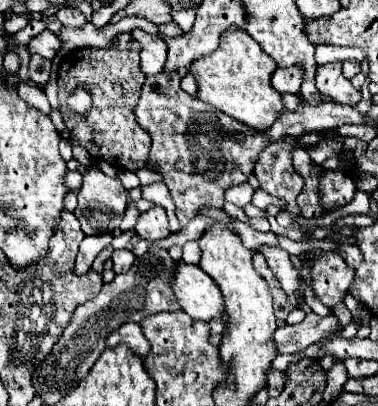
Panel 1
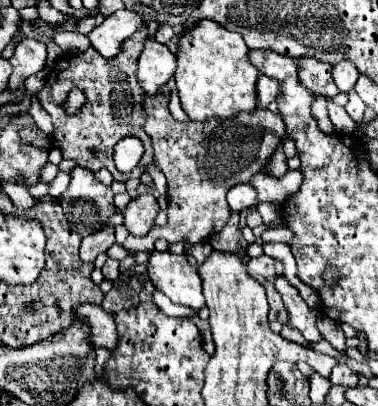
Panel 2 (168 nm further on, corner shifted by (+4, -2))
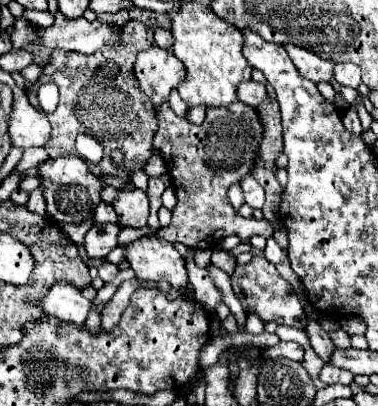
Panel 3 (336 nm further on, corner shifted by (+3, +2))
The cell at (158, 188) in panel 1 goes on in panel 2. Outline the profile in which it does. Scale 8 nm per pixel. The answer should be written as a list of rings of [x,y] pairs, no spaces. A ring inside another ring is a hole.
[[[203,242],[203,246],[187,246],[187,244],[185,244],[185,250],[191,252],[191,256],[199,262],[199,266],[201,266],[201,264],[207,260],[207,256],[213,252],[213,248],[211,248],[209,242]]]

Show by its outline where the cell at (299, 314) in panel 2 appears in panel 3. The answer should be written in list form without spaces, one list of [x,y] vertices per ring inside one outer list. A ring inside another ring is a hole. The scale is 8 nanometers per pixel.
[[[308,320],[308,326],[304,328],[304,332],[306,332],[306,336],[310,338],[310,344],[312,344],[312,348],[314,348],[314,352],[324,360],[324,362],[328,362],[328,356],[332,354],[332,340],[330,340],[330,336],[320,328],[320,324],[316,322],[316,320]]]

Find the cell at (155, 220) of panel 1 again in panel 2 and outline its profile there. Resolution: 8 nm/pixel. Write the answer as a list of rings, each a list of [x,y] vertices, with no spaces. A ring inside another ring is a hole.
[[[141,194],[133,198],[127,208],[123,210],[123,226],[133,236],[145,236],[149,228],[153,226],[153,220],[157,216],[157,200],[151,194]]]

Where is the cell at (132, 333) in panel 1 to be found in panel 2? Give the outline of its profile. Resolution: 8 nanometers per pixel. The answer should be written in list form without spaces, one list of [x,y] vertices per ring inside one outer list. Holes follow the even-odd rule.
[[[83,304],[75,308],[75,320],[89,326],[89,340],[95,348],[113,350],[117,344],[117,328],[113,314],[105,312],[101,306]]]

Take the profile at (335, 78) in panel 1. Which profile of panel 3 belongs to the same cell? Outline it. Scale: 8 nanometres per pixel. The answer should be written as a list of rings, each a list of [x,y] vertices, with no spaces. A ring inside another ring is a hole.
[[[284,44],[290,60],[294,62],[294,66],[298,68],[300,76],[312,80],[312,82],[332,82],[334,78],[334,64],[328,60],[322,60],[320,56],[294,46],[294,44]]]

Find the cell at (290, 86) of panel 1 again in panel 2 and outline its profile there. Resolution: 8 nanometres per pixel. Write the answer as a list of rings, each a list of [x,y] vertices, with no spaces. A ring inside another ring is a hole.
[[[259,76],[259,80],[257,80],[257,106],[267,108],[275,100],[277,92],[279,92],[279,82],[273,82],[267,76]]]

